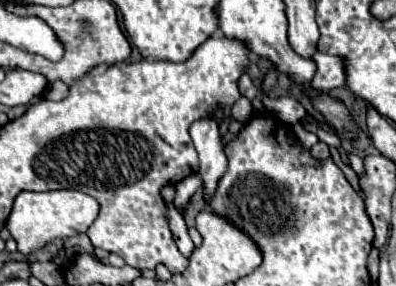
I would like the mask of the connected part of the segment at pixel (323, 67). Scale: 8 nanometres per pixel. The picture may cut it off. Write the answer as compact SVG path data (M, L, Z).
M315 53L313 61L317 65L317 71L309 83L313 89L317 89L321 93L329 93L331 89L343 87L343 83L345 83L343 59L333 57L333 55L325 55L325 53Z

